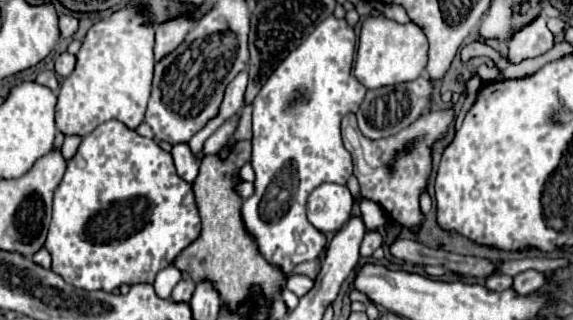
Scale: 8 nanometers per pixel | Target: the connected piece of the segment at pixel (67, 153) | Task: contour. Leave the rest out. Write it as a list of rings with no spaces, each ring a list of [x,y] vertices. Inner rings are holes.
[[[66,137],[64,139],[64,145],[62,145],[62,157],[64,157],[64,161],[70,161],[72,159],[72,155],[76,153],[76,149],[78,149],[78,145],[80,145],[80,137]]]

